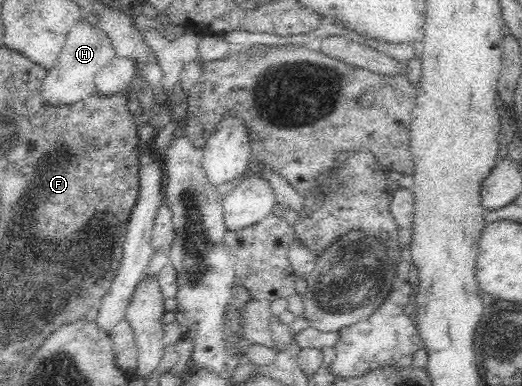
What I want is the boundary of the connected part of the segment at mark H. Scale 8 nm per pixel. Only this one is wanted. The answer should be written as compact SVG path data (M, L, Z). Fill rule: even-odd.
M87 21L77 22L71 26L57 63L46 72L40 94L45 106L68 106L95 94L95 76L113 58L115 52L109 36L99 28L91 26Z

